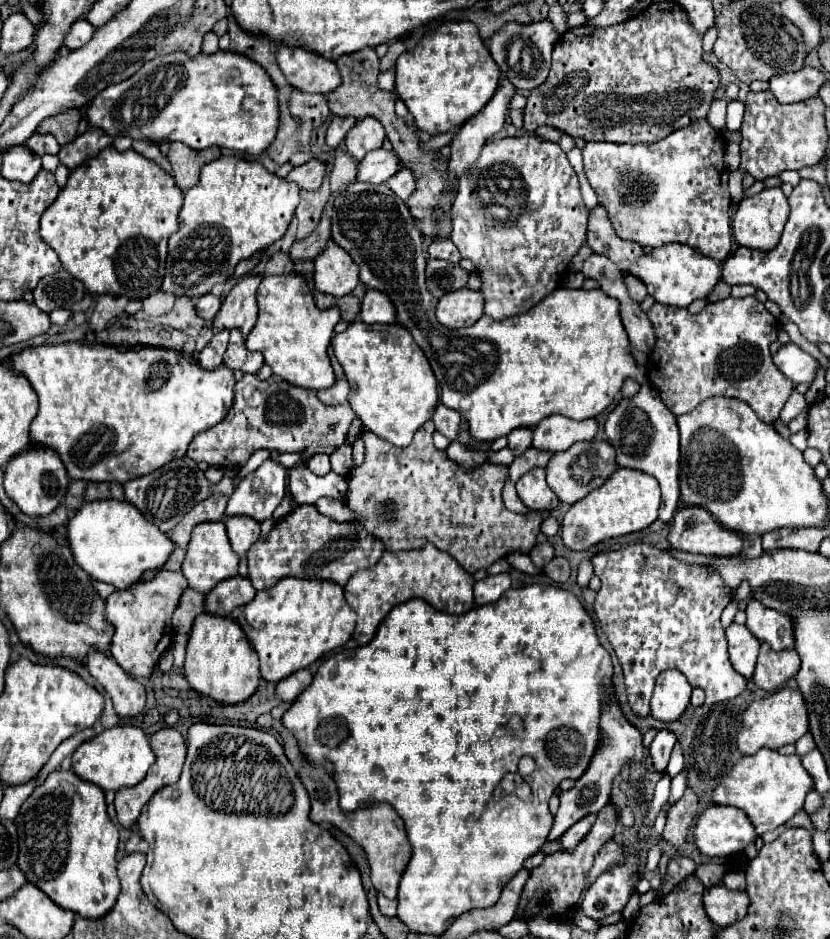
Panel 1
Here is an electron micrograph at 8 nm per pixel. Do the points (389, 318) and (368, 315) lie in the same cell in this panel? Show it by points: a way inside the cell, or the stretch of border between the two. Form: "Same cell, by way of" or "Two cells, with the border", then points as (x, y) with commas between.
Same cell, by way of (379, 316)

